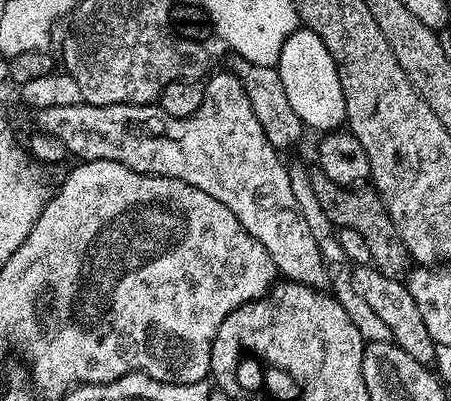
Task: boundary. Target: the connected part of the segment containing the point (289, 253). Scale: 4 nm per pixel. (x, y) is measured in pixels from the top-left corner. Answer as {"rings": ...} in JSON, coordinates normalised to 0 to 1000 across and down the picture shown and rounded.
{"rings":[[[506,177],[477,182],[452,204],[450,257],[421,292],[381,292],[346,259],[182,257],[89,274],[80,284],[84,314],[106,342],[131,347],[146,384],[164,382],[180,401],[253,401],[302,431],[397,446],[459,476],[583,606],[625,693],[718,723],[725,698],[707,613],[647,494],[634,406],[614,394],[616,374],[565,297],[539,207]]]}

